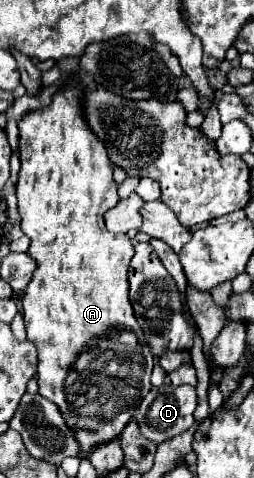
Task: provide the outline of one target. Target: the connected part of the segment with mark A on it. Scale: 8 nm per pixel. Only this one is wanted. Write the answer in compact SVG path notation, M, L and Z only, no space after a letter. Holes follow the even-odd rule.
M69 87L59 91L53 97L53 103L45 109L37 109L27 113L19 121L21 141L19 141L19 183L17 183L17 199L19 199L19 215L21 229L31 239L27 255L35 259L37 269L33 271L33 279L25 289L21 299L23 319L27 339L37 347L37 381L39 395L53 401L61 415L67 421L67 427L77 437L81 445L81 457L87 457L89 449L109 443L121 435L121 429L131 421L137 405L141 405L145 393L149 393L151 383L151 367L143 367L141 363L121 365L121 371L115 371L113 379L103 379L99 387L91 385L87 373L73 373L73 361L77 361L79 353L93 347L95 339L107 337L113 331L133 331L137 333L139 343L143 343L141 329L133 315L133 307L129 303L129 285L127 285L127 269L133 257L133 245L123 233L109 233L103 221L103 213L117 205L117 183L113 181L111 161L105 153L103 141L95 133L89 131L83 115L81 115L81 87ZM109 401L115 405L115 417L105 417L105 405Z

